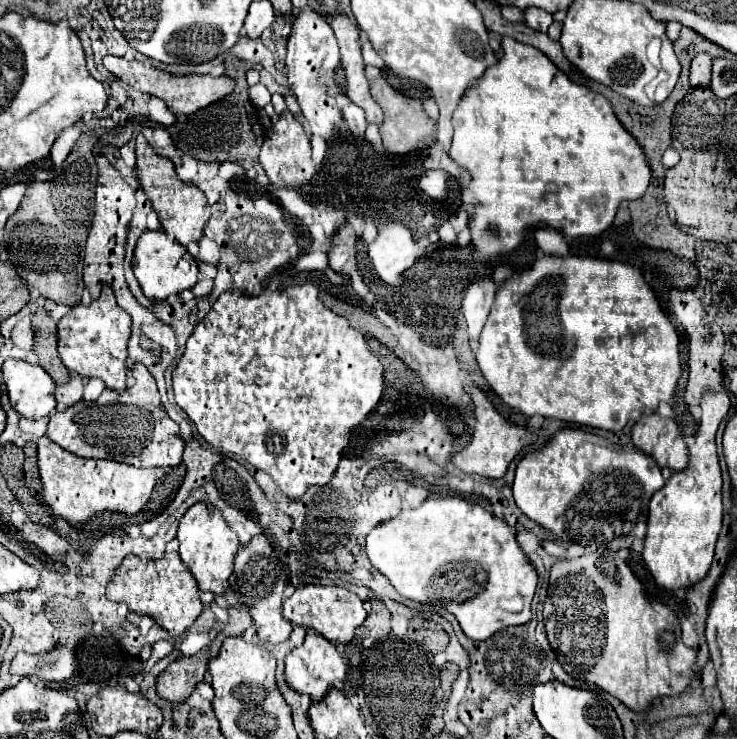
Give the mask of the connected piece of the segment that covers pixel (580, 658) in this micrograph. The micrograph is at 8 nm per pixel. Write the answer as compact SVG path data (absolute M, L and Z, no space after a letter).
M598 548L596 552L560 560L552 566L548 600L544 602L544 624L550 646L564 670L582 682L610 692L630 710L646 712L652 700L658 696L678 696L694 678L696 652L682 642L678 616L664 602L650 600L630 566L610 548Z

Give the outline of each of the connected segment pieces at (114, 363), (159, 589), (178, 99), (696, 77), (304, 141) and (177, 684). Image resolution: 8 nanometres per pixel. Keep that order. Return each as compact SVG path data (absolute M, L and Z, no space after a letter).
M104 284L102 294L92 304L78 304L58 322L58 354L66 368L80 376L100 378L110 390L126 388L126 342L130 338L130 314L122 310L114 292Z
M168 552L162 558L150 562L142 562L138 556L128 554L114 570L106 586L106 596L116 602L126 602L128 608L138 614L152 616L156 624L168 630L172 638L180 638L190 628L190 624L202 614L202 602L198 598L196 580L180 562L178 552Z
M106 56L104 66L106 66L106 70L110 70L116 78L126 82L128 86L162 98L166 102L166 106L170 108L170 112L174 112L174 114L192 114L192 112L196 112L196 110L200 110L200 108L224 98L236 86L236 82L230 76L218 76L218 78L214 78L210 74L174 76L174 74L162 72L158 68L146 68L142 62L130 62L130 60L118 58L118 56Z
M706 52L696 54L690 66L690 84L692 86L708 86L712 76L712 56Z
M282 112L272 128L266 132L266 140L260 150L260 164L274 186L300 186L312 180L314 162L310 152L310 138L292 112Z
M196 656L178 658L158 676L158 694L170 702L184 702L204 674L206 668L200 668Z

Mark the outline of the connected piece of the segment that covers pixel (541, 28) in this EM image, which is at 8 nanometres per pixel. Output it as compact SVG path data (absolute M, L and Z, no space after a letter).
M528 8L524 10L524 22L526 26L530 26L532 30L538 30L538 32L546 32L548 26L552 24L552 14L540 10L540 8Z

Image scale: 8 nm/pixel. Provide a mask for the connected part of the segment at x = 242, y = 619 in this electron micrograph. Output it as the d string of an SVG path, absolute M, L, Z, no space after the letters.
M228 608L230 612L230 622L226 624L226 628L214 638L214 654L220 650L220 642L226 638L226 636L240 636L244 634L244 630L252 624L252 618L250 614L244 610L244 608Z

